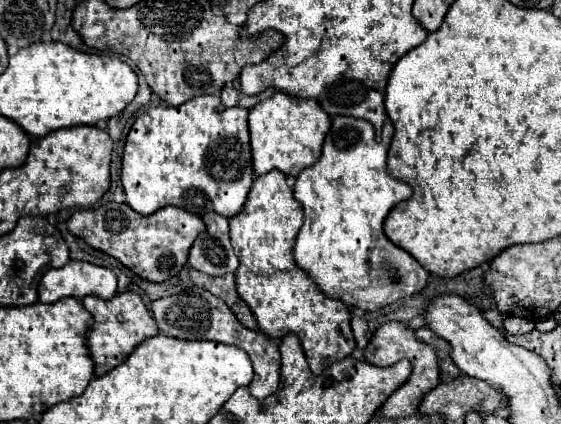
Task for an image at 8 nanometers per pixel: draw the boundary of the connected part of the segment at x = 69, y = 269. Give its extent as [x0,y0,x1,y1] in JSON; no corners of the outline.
[38,261,116,303]

